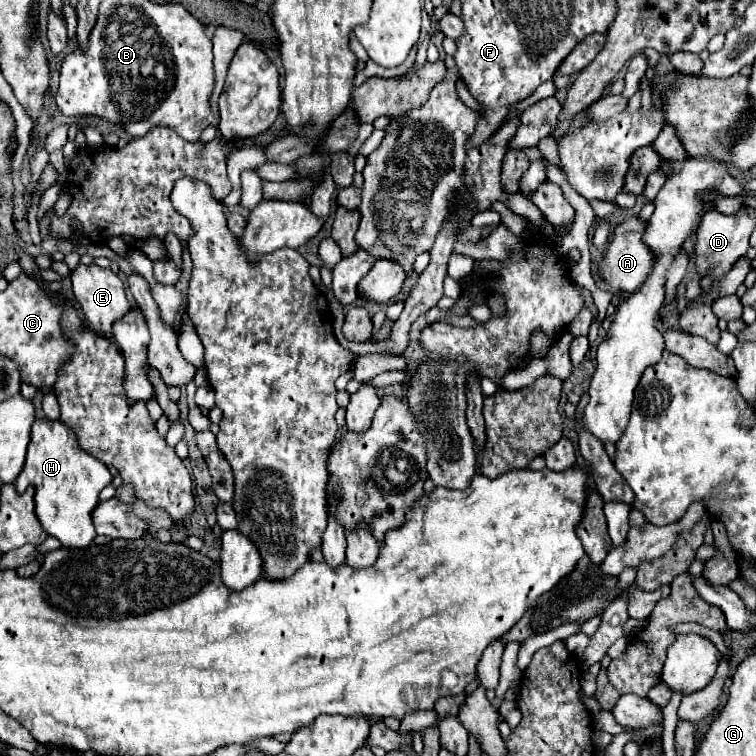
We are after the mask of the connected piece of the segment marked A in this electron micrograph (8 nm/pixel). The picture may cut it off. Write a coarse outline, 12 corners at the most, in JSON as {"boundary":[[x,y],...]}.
{"boundary":[[647,223],[615,227],[597,271],[611,289],[635,293],[655,265]]}

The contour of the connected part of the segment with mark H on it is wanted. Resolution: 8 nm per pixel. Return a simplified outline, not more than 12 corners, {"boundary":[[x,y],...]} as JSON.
{"boundary":[[59,419],[33,423],[15,487],[65,547],[95,539],[107,465]]}

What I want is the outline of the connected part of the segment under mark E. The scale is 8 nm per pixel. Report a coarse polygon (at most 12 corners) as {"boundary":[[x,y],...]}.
{"boundary":[[79,263],[75,301],[93,333],[111,339],[131,309],[111,269]]}

